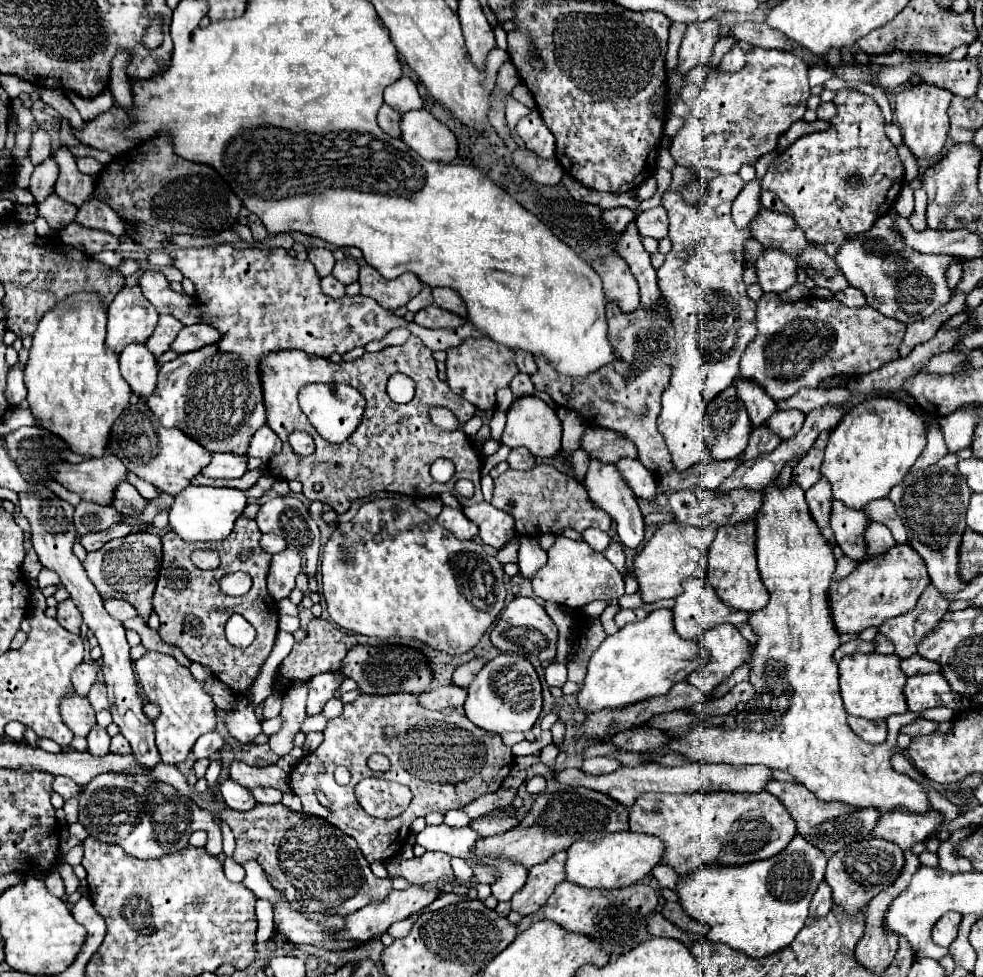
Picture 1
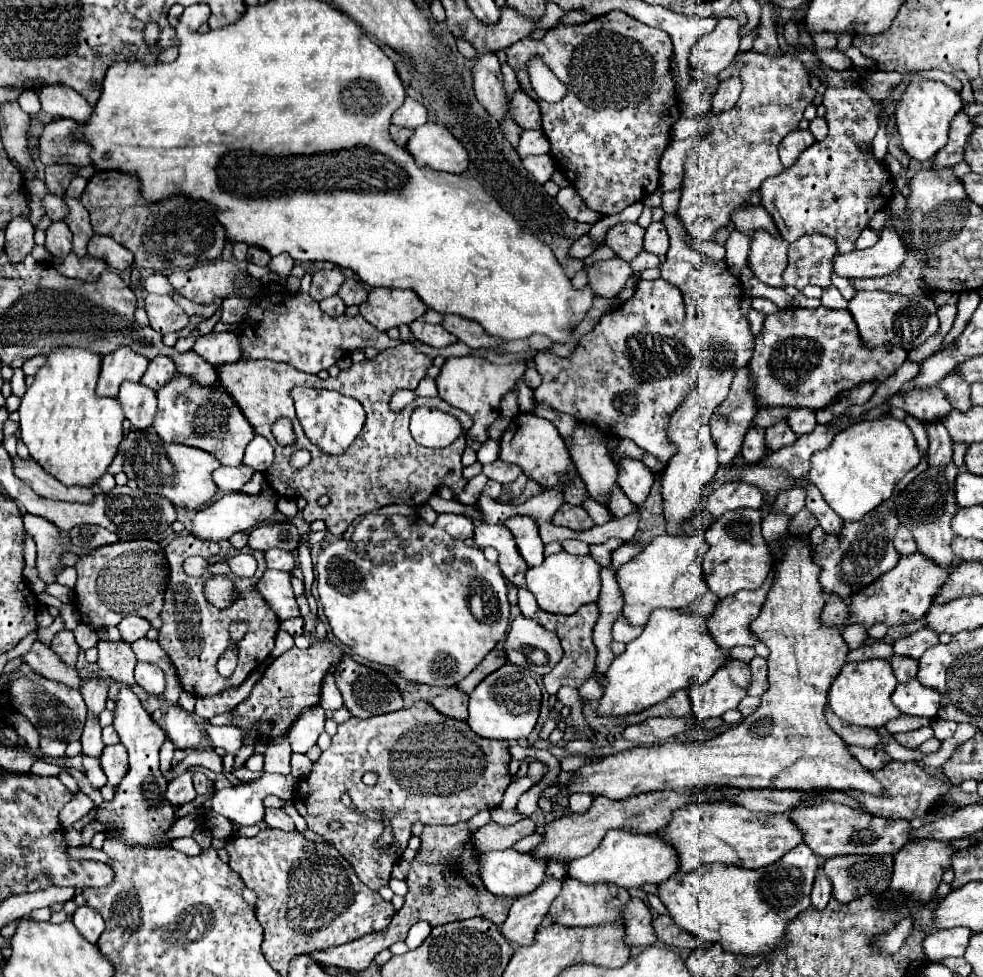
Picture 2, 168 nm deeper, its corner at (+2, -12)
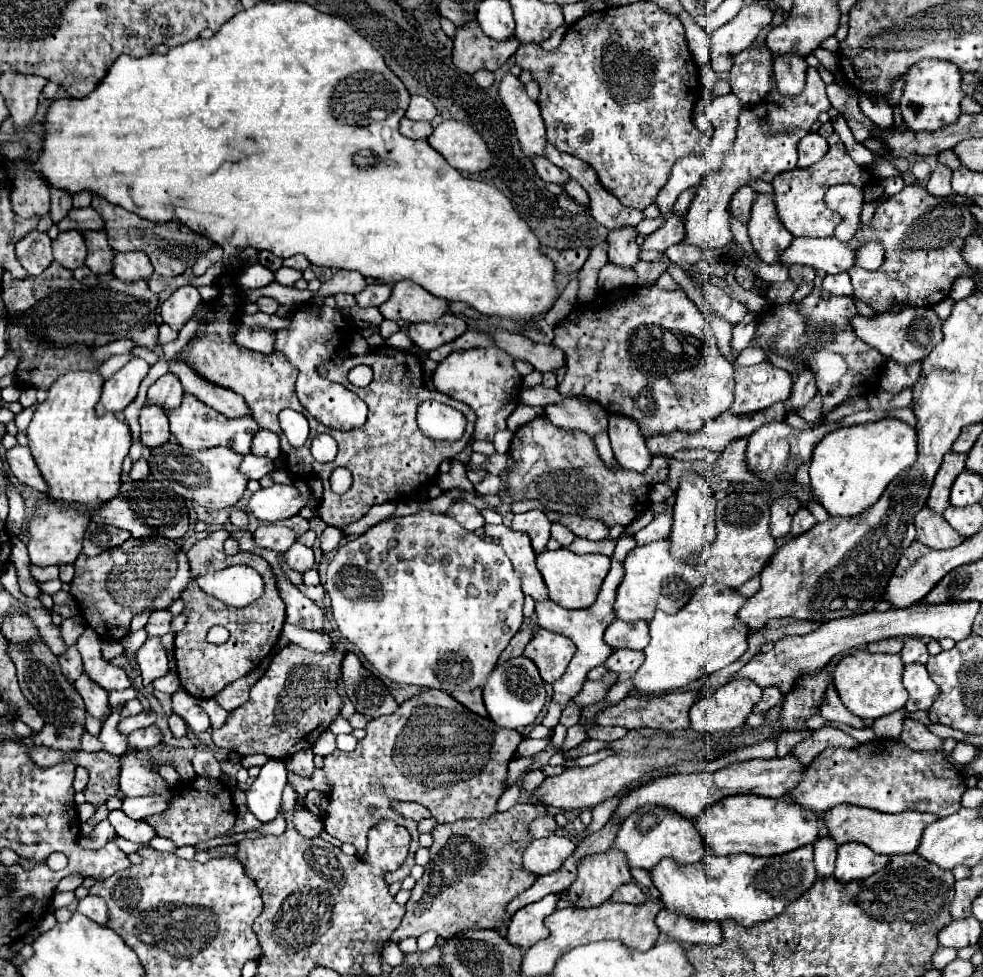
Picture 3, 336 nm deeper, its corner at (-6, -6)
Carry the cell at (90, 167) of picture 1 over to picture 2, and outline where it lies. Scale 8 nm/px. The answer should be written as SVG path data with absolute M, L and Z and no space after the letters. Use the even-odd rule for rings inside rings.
M76 176L72 182L70 182L70 186L68 186L68 190L66 190L66 194L68 196L72 196L72 198L80 198L82 196L82 192L84 192L84 188L86 188L86 178L82 178L82 176Z

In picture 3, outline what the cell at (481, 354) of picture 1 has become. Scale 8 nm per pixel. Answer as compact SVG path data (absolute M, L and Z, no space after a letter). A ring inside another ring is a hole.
M496 346L452 352L448 358L444 358L438 364L432 380L434 380L436 390L468 404L476 412L478 420L476 420L476 430L472 434L474 440L492 442L494 434L506 428L506 418L520 404L518 394L520 394L522 376L516 372L514 360Z

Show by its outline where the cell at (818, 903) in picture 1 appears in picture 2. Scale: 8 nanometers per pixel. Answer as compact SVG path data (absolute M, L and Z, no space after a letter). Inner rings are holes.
M818 868L814 888L812 888L812 906L822 910L828 904L830 896L832 896L832 882L828 880L828 876L824 876L824 870Z

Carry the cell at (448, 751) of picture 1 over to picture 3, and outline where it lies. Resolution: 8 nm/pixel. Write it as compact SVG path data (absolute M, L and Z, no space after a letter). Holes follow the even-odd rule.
M424 690L424 694L412 696L404 704L400 704L398 712L392 716L380 716L374 718L366 724L366 736L358 740L356 750L352 752L340 752L334 750L330 756L324 758L324 772L330 784L328 792L328 808L324 816L324 828L330 836L342 840L342 842L352 842L356 846L356 856L364 858L366 856L366 834L372 826L376 826L380 820L394 820L404 824L408 828L412 842L410 842L410 852L406 862L398 868L398 872L386 872L384 880L386 884L392 882L402 882L414 864L414 852L418 850L418 830L416 822L404 820L390 808L390 800L412 800L430 810L430 814L438 822L454 822L458 818L490 818L496 812L496 804L506 790L506 776L508 776L508 764L512 756L516 754L518 744L522 742L522 734L516 730L506 730L506 728L496 728L490 718L482 718L468 708L464 708L460 702L450 698L448 692L444 690ZM422 710L422 732L416 730L410 724L410 718ZM486 724L486 726L484 726ZM378 786L384 786L386 790L380 790ZM368 806L374 806L378 812L370 814Z

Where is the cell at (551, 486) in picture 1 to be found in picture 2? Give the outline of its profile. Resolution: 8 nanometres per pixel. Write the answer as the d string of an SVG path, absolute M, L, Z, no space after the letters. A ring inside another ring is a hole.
M562 504L552 518L552 524L566 526L566 528L572 528L572 530L590 530L594 526L594 520L580 506Z

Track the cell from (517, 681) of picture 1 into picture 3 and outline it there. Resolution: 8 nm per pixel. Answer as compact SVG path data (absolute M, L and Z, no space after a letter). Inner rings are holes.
M526 656L512 658L508 662L500 664L498 668L494 668L494 672L486 680L482 692L484 692L484 706L486 706L492 722L500 728L514 728L514 730L532 724L536 720L536 716L540 714L540 710L544 708L544 700L546 700L544 680L540 678L540 672L534 666L534 662Z

